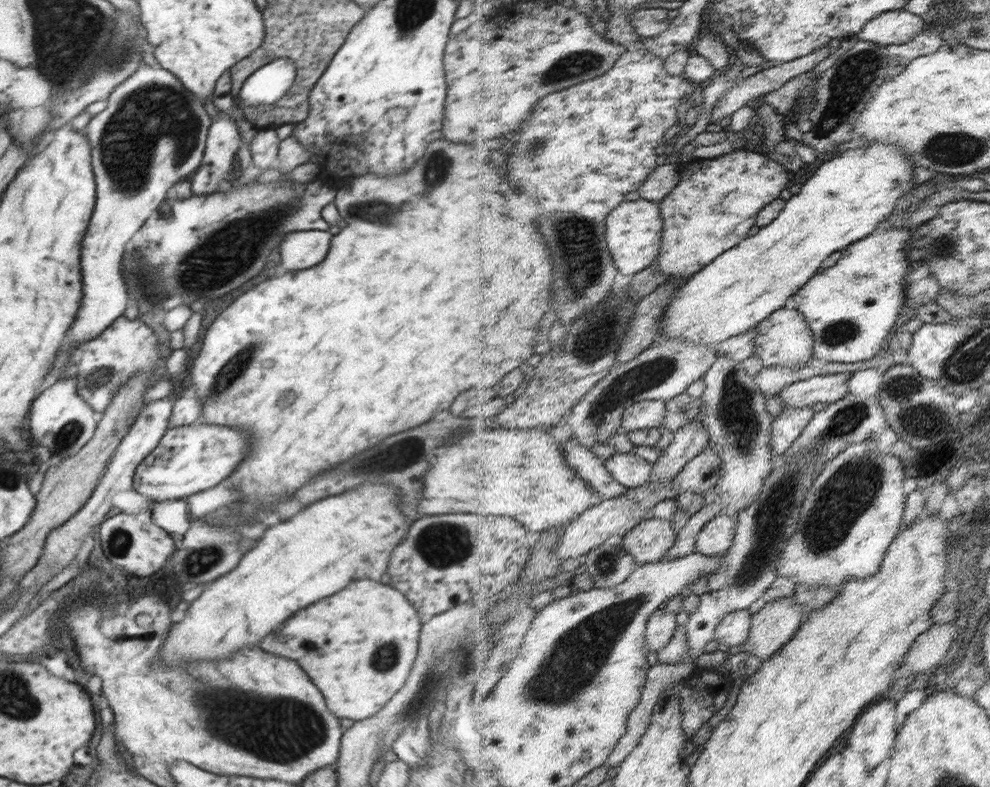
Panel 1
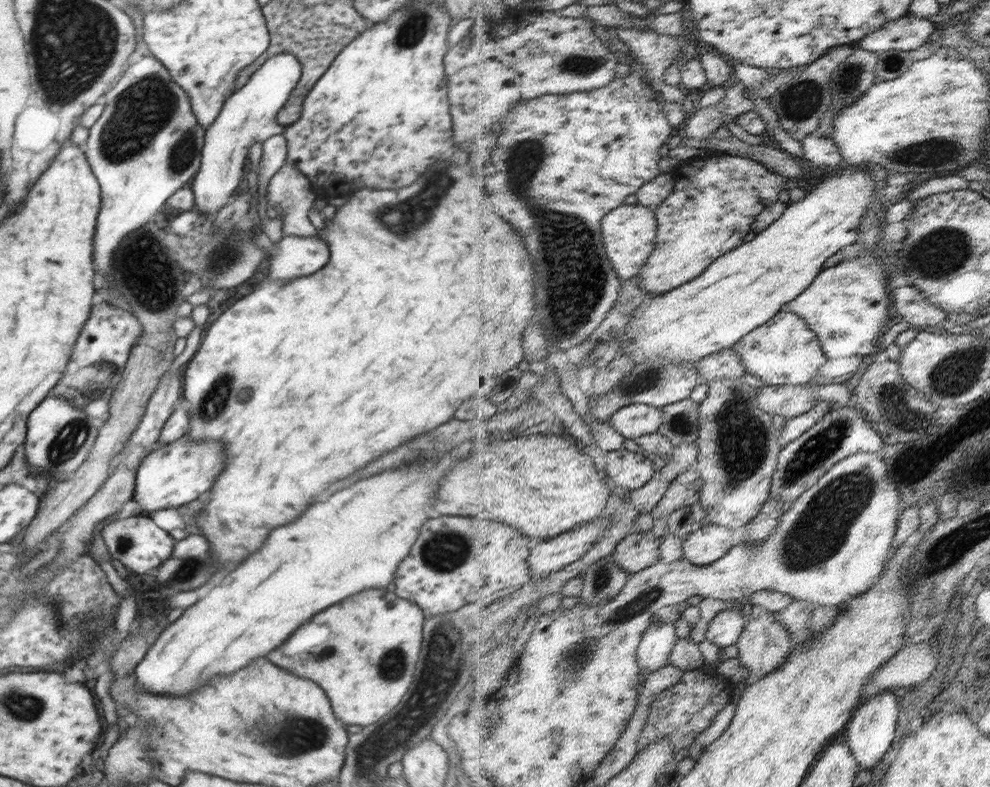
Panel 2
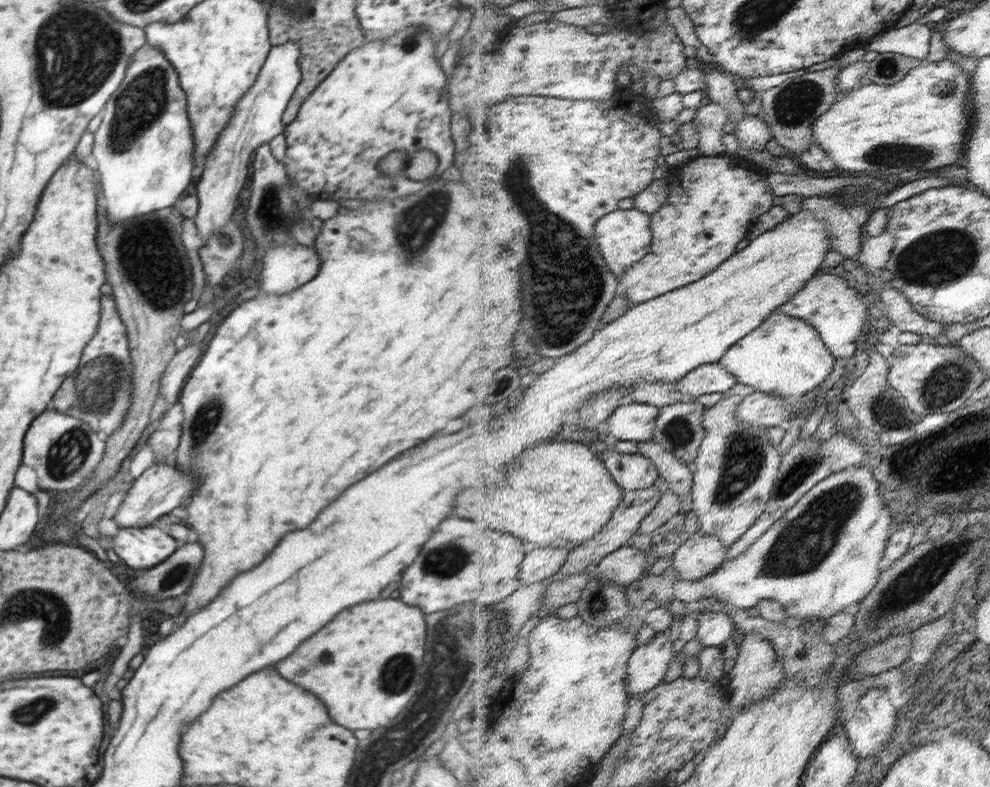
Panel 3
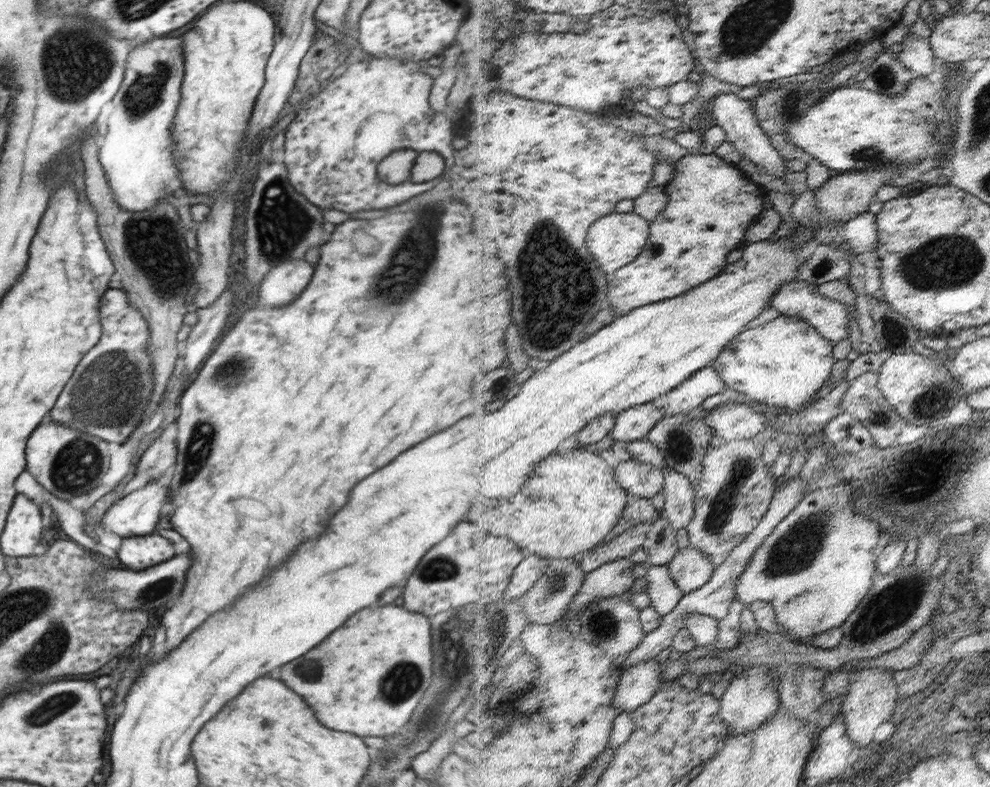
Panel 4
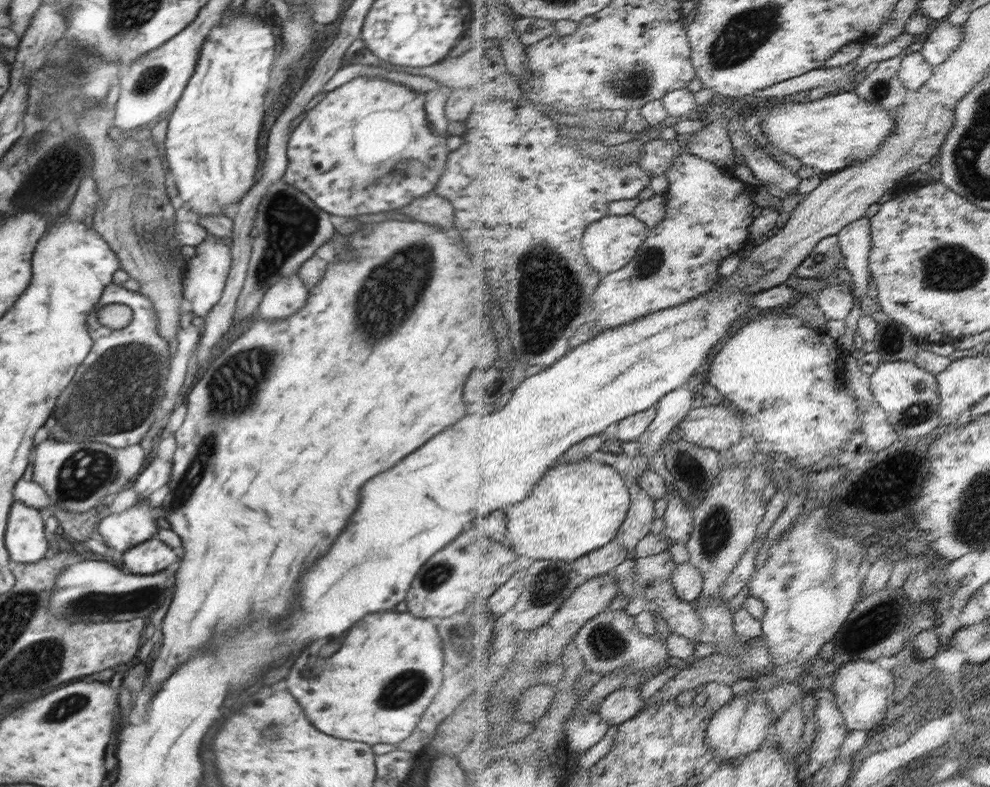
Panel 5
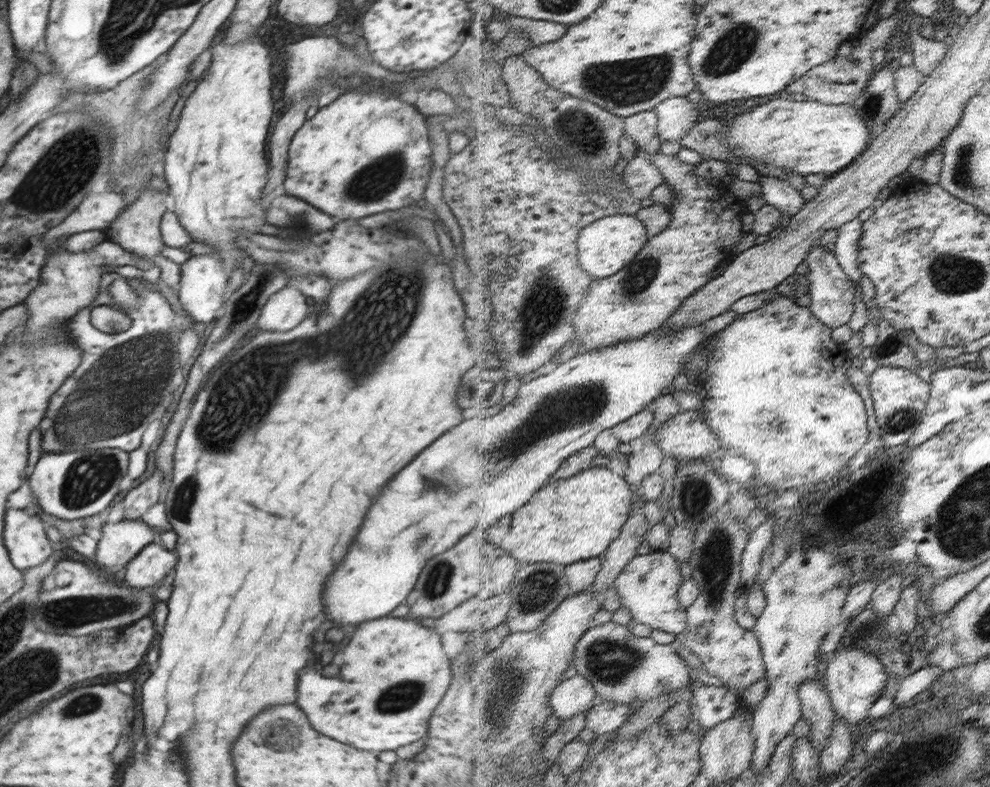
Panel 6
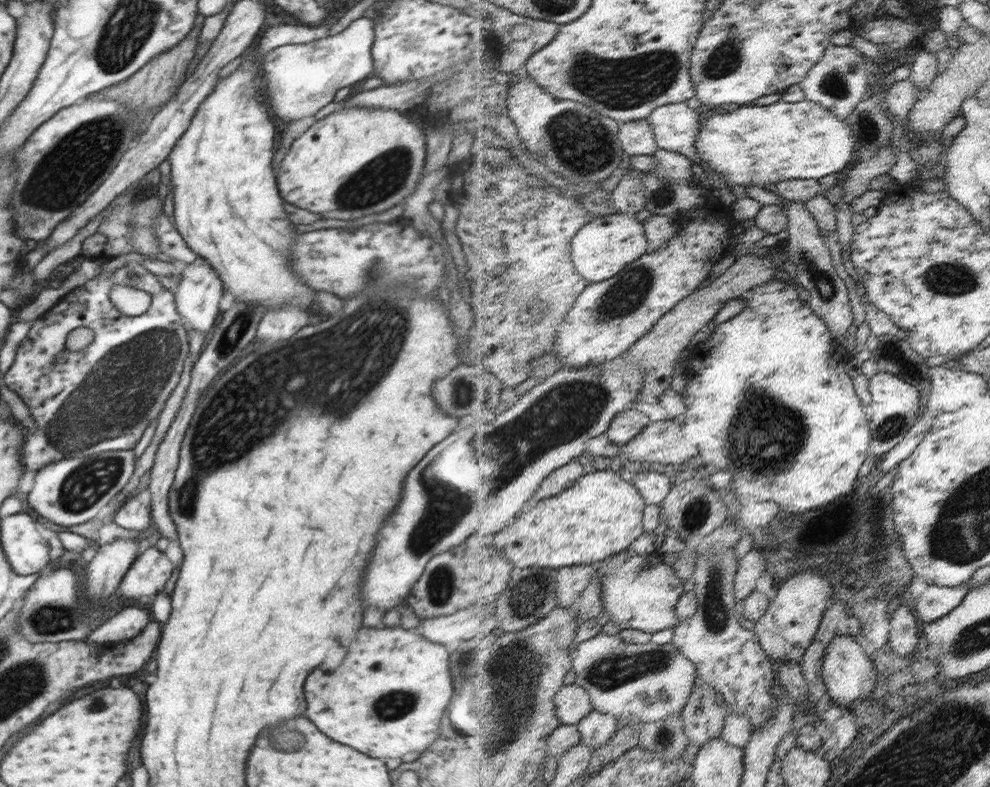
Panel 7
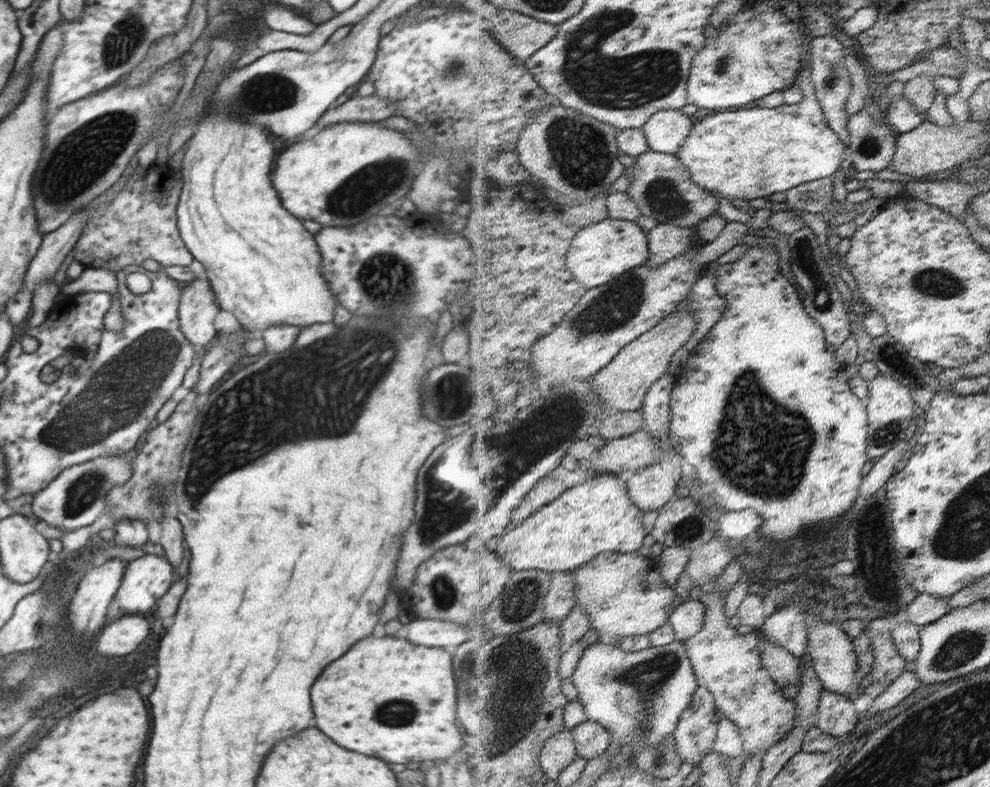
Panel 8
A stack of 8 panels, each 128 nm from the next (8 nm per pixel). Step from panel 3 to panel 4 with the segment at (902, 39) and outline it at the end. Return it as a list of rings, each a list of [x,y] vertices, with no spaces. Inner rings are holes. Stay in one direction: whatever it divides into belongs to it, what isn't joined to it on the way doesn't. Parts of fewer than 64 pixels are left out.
[[[911,31],[904,38],[897,52],[917,75],[926,77],[933,72],[935,56],[930,48],[930,41],[926,32],[916,33]]]

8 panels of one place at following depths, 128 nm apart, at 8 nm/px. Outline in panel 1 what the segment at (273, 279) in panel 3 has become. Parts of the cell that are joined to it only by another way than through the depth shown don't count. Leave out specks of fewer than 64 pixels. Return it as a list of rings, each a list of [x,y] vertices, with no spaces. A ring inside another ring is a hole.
[[[314,229],[286,234],[279,246],[279,264],[292,271],[316,266],[328,254],[332,237],[329,231]]]

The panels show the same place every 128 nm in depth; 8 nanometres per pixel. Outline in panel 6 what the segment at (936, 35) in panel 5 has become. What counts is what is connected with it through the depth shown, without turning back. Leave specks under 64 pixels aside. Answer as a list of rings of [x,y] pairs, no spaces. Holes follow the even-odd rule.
[[[914,18],[912,31],[910,32],[915,56],[915,65],[928,76],[945,57],[948,45],[944,41],[930,39],[918,30],[918,18]]]

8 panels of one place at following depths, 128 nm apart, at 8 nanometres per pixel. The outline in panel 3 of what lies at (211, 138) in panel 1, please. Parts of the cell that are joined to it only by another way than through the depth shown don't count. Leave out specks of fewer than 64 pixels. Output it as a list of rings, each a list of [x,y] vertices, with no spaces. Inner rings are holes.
[[[288,40],[286,45],[273,45],[258,71],[254,85],[250,86],[246,95],[242,95],[242,99],[238,99],[230,123],[225,125],[214,147],[208,151],[196,188],[199,207],[194,218],[198,234],[204,241],[232,220],[238,194],[248,178],[252,152],[262,144],[269,143],[274,136],[284,133],[283,112],[302,80],[300,56],[301,45],[294,44],[294,40]]]

